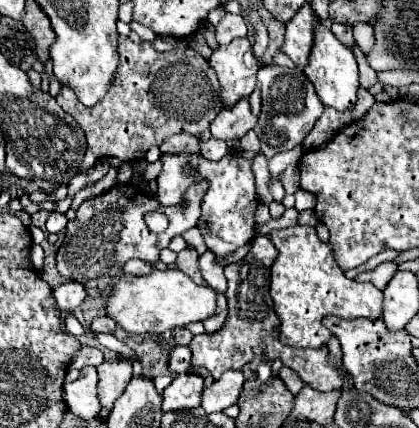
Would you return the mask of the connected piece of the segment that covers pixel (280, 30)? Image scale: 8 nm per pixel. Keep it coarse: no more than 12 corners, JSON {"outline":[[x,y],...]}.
{"outline":[[273,19],[267,23],[269,47],[263,63],[271,65],[281,53],[285,41],[285,25]]}

